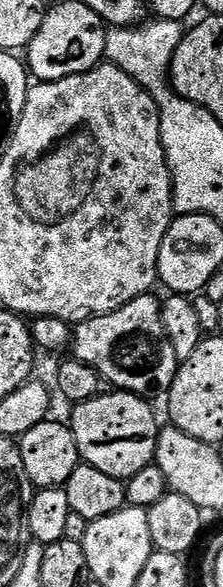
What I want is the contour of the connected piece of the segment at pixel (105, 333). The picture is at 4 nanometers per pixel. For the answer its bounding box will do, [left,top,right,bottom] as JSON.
[71,292,178,396]

